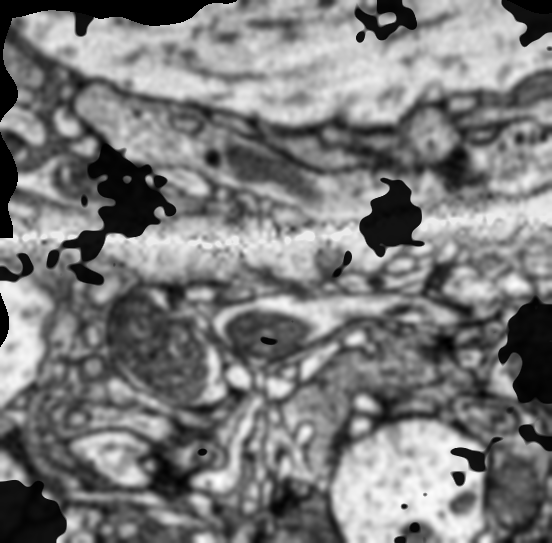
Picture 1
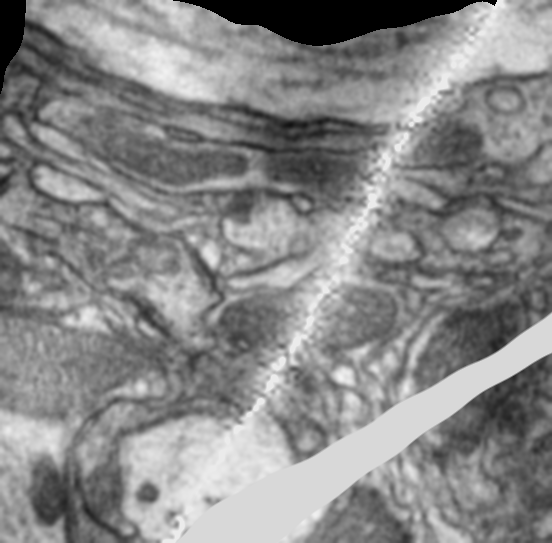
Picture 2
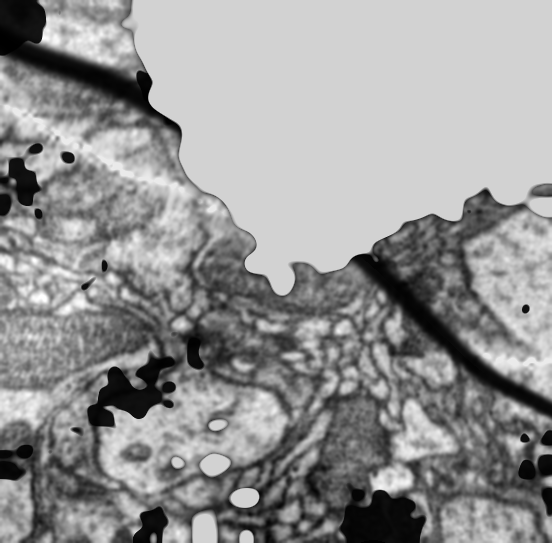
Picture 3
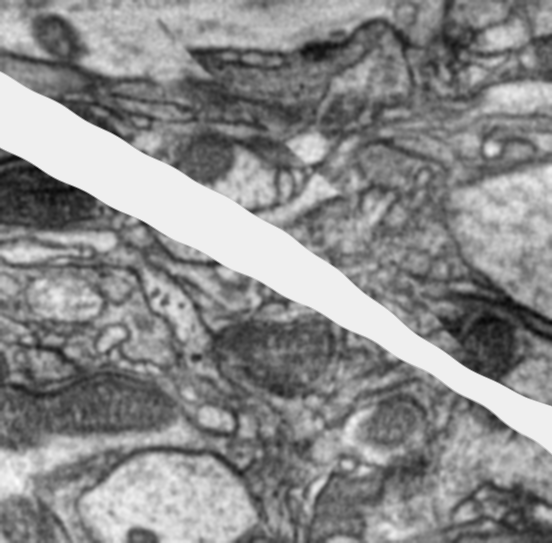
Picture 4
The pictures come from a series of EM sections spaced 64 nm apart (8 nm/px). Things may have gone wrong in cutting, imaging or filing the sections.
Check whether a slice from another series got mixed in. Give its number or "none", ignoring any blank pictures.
none

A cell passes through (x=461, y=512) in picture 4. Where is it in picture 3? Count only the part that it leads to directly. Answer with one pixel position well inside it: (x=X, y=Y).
(x=420, y=436)

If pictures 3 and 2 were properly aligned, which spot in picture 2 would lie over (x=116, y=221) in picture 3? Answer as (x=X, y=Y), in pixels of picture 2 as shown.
(x=141, y=260)

